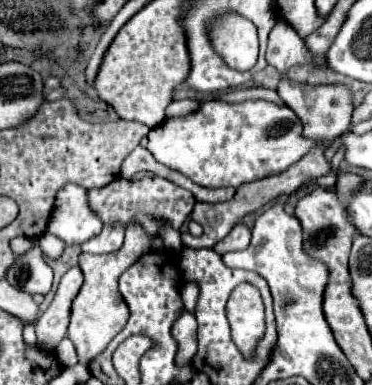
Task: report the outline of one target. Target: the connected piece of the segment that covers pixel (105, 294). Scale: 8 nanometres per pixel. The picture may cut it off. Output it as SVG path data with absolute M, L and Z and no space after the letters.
M128 226L126 240L118 252L112 254L80 254L80 270L84 272L84 284L74 298L72 304L72 320L68 328L68 338L74 342L78 352L78 362L88 366L92 358L104 352L108 342L126 326L128 306L118 290L118 278L124 270L128 270L134 262L148 252L148 238L144 238L144 230L140 226Z

